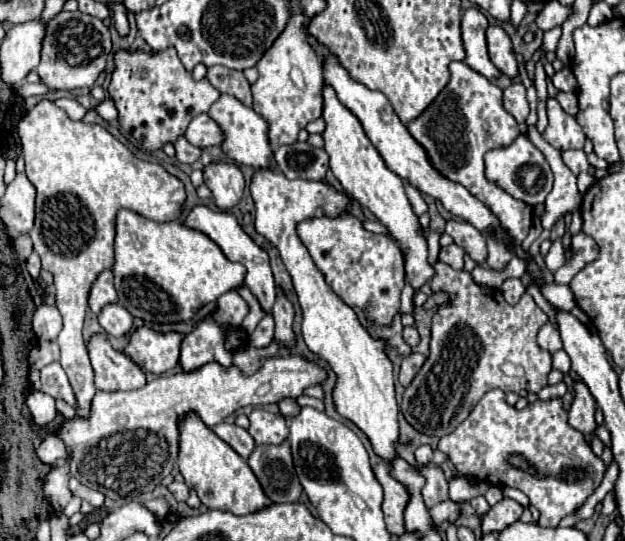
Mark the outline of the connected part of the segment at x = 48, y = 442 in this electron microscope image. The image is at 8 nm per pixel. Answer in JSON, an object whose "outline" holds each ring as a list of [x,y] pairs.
{"outline":[[[47,436],[45,440],[41,440],[41,444],[37,446],[35,452],[37,452],[37,458],[47,466],[51,466],[55,460],[67,456],[65,446],[57,436]]]}

